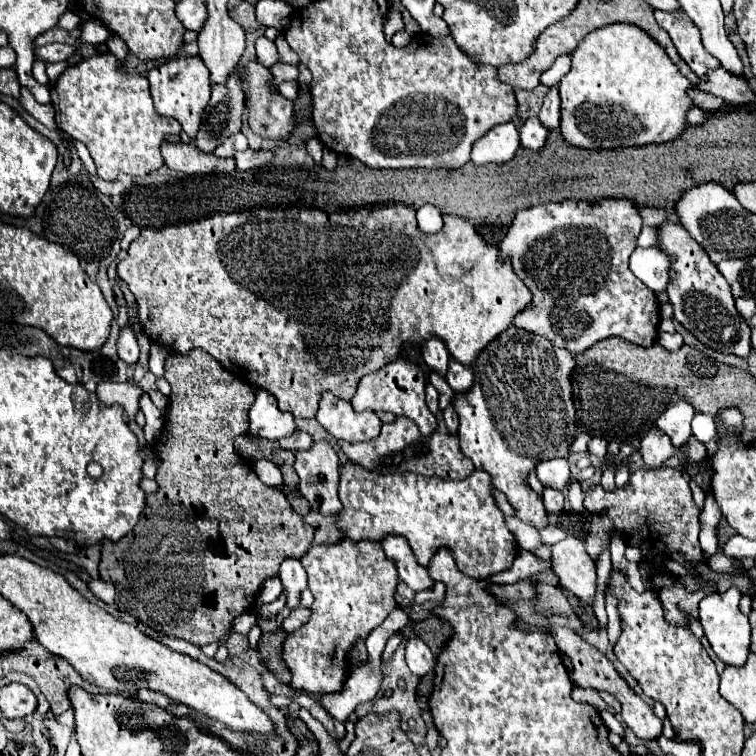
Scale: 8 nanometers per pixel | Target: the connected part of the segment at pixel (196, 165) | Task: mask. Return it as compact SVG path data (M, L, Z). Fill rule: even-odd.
M162 144L164 164L172 172L184 174L208 174L208 172L232 172L236 168L234 158L218 158L214 154L206 154L192 144Z

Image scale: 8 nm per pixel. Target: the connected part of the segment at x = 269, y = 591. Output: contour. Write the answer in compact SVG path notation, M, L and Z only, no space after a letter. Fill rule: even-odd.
M278 576L266 580L266 584L262 584L262 588L258 590L258 596L256 596L256 608L274 602L274 600L280 596L280 590L282 590L282 582L280 582Z

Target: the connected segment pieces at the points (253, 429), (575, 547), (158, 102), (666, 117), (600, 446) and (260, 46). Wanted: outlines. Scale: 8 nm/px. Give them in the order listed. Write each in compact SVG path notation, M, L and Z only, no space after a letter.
M266 390L256 392L256 400L248 412L248 424L248 434L270 440L280 440L296 430L294 416L278 410L276 398Z
M568 536L554 544L550 562L552 574L560 580L560 586L592 604L596 594L596 570L592 558L584 550L584 540Z
M180 56L170 62L164 62L148 72L150 90L154 106L160 114L172 116L180 122L182 130L194 140L194 134L198 132L198 122L202 120L204 108L210 100L210 72L206 70L202 58L198 56Z
M616 22L590 32L572 52L572 68L558 82L562 98L560 130L568 144L580 148L622 148L662 144L678 138L686 128L686 114L694 106L686 94L692 82L680 74L662 46L634 24Z
M598 436L590 438L590 442L588 442L588 452L590 452L594 458L602 460L602 458L606 456L606 450L608 450L608 442L606 442L604 438L598 438Z
M260 36L256 40L256 58L266 66L274 66L278 62L278 52L276 52L276 44L272 40L268 40L266 36Z

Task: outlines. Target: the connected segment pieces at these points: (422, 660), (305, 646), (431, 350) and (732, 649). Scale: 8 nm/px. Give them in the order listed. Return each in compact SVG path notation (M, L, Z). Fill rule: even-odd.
M412 636L412 638L406 642L406 664L408 664L408 668L410 668L416 676L422 678L422 676L434 672L436 658L434 658L434 654L430 652L430 648L428 648L418 636Z
M342 540L332 546L326 544L312 546L300 558L300 562L308 572L308 588L314 594L314 604L310 608L312 614L306 620L304 628L298 628L296 632L286 636L282 644L282 660L292 674L290 686L294 690L302 690L310 694L336 694L342 692L344 688L344 680L348 676L348 654L354 648L354 644L358 640L364 640L398 606L394 600L398 586L396 564L392 558L384 554L382 544L372 540L362 540L362 542Z
M430 338L422 344L422 358L432 372L446 376L450 356L448 356L446 346L442 346L442 342L438 342L438 338Z
M732 586L724 594L706 596L700 604L700 624L706 632L706 638L714 650L714 654L726 666L744 666L746 658L750 654L750 650L748 650L748 646L750 646L750 622L748 622L748 616L744 616L738 608L740 596L742 596L742 592L736 586Z

